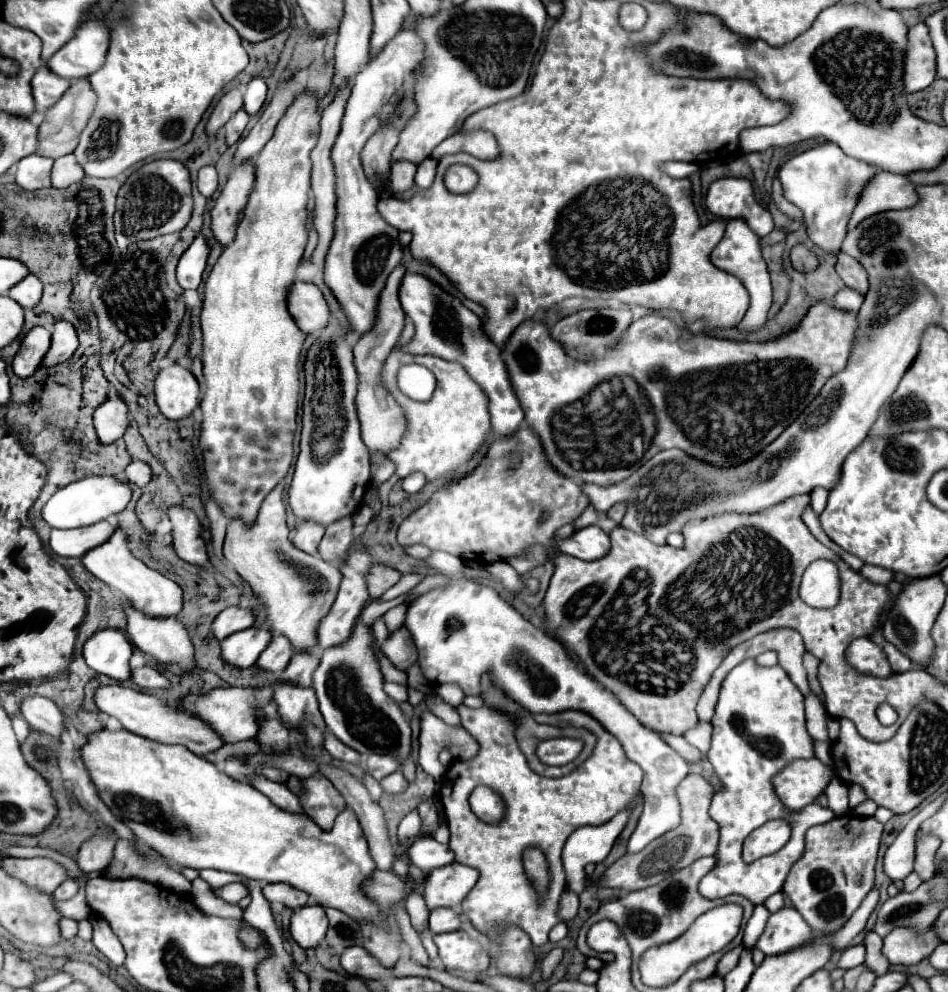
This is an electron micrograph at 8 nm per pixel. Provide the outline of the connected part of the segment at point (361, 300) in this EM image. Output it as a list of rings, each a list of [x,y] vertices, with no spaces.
[[[413,27],[403,29],[393,41],[389,41],[381,53],[367,63],[367,67],[353,79],[351,97],[345,107],[343,127],[333,147],[333,163],[337,173],[337,219],[335,219],[335,237],[325,259],[325,283],[333,289],[337,301],[345,309],[353,331],[365,333],[375,321],[377,297],[385,287],[389,273],[399,265],[403,247],[399,243],[399,231],[391,227],[377,211],[377,193],[369,185],[369,179],[363,173],[359,153],[367,139],[379,131],[381,109],[393,101],[401,91],[405,75],[409,75],[419,61],[425,57],[425,43],[417,37]]]

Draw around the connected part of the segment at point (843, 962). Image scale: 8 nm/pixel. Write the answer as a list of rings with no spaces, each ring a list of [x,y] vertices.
[[[855,945],[855,947],[849,947],[841,953],[841,959],[839,959],[839,967],[841,969],[851,969],[851,967],[857,967],[865,961],[865,945]]]

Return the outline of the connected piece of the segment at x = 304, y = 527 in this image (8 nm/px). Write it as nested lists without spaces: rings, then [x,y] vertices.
[[[311,519],[297,521],[295,533],[293,533],[293,545],[305,553],[315,553],[323,535],[325,535],[325,525]]]

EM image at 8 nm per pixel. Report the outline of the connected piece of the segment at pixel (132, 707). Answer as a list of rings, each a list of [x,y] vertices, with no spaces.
[[[101,685],[95,689],[93,699],[99,711],[117,717],[125,729],[129,729],[131,733],[139,733],[145,739],[169,745],[183,745],[197,755],[205,755],[221,747],[221,741],[217,741],[217,737],[213,737],[213,733],[209,733],[209,729],[205,729],[201,721],[189,717],[187,713],[181,713],[181,709],[177,709],[175,705],[161,701],[149,693],[141,693],[123,685]]]

